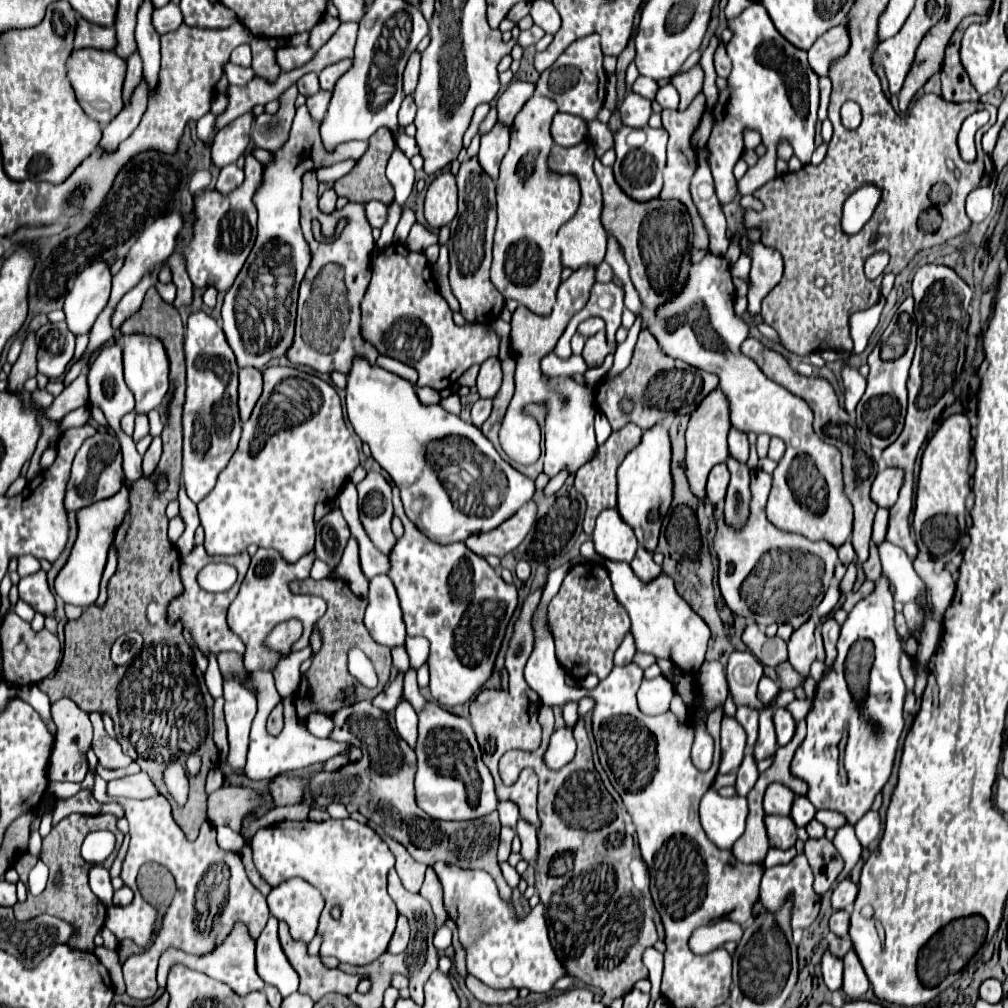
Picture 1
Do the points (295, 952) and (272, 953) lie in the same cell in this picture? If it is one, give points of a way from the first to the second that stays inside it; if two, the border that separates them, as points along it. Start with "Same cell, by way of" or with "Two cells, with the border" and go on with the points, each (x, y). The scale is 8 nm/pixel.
Two cells, with the border (279, 921), (279, 939), (282, 950), (286, 958), (288, 958), (288, 962), (299, 976), (298, 991)

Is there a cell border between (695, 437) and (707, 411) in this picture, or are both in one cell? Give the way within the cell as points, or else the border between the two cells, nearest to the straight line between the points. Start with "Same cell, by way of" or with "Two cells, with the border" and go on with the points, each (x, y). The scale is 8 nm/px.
Same cell, by way of (701, 424)

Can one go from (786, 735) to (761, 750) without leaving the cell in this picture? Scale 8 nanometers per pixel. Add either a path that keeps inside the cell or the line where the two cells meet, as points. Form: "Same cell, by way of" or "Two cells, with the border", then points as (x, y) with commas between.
Two cells, with the border (775, 706), (773, 707), (772, 720), (774, 723), (776, 733), (777, 747)

